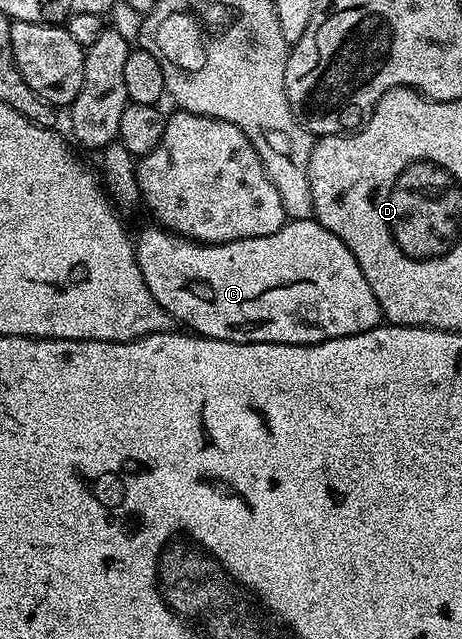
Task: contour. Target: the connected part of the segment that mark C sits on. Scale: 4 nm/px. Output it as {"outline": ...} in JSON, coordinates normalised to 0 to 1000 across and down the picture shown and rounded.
{"outline":[[[671,341],[621,346],[619,352],[608,354],[589,369],[554,369],[537,376],[461,382],[416,379],[407,372],[396,372],[392,366],[370,366],[366,360],[355,360],[340,351],[325,351],[318,360],[301,363],[299,372],[294,366],[290,399],[303,426],[312,432],[312,444],[320,444],[320,457],[329,457],[338,476],[346,476],[346,482],[355,482],[355,488],[364,488],[379,505],[396,504],[405,510],[396,510],[405,518],[442,529],[496,535],[613,535],[634,541],[673,541],[701,532],[797,520],[810,510],[820,509],[831,498],[814,463],[805,463],[805,451],[788,426],[779,426],[779,413],[771,413],[771,401],[762,401],[762,394],[753,394],[749,383],[727,369],[719,369],[710,357],[701,357],[688,346]]]}

